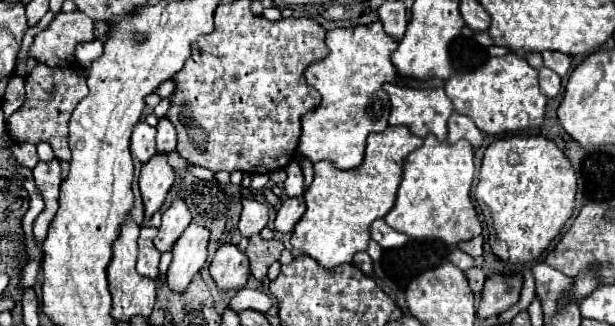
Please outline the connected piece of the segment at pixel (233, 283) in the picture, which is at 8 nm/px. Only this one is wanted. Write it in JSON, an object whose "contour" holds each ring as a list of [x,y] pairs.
{"contour":[[[223,244],[209,266],[211,278],[221,290],[241,290],[249,278],[247,256],[233,244]]]}

